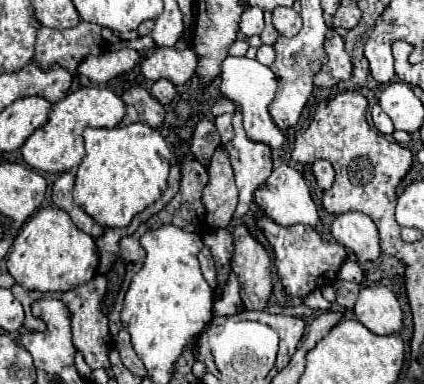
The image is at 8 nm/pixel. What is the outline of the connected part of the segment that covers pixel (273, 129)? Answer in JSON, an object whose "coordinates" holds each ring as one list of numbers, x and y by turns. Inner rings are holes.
{"coordinates":[[227,57,223,61,221,67,221,93,231,99,243,113,243,127,245,133,251,141,257,143,265,143,271,149,277,149,285,143,283,133,279,131,279,127,273,123,271,115,267,113,269,103,273,101,277,89,277,79,273,75,273,71,265,65,261,65,257,59,247,59,247,57]]}

